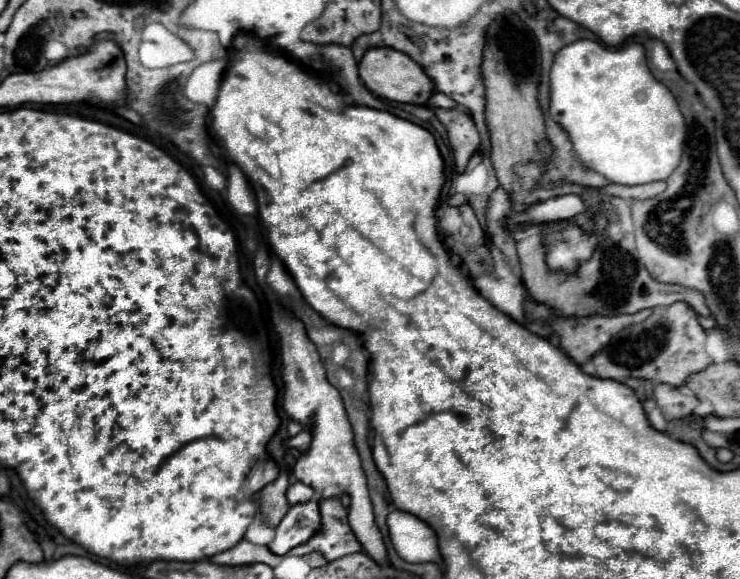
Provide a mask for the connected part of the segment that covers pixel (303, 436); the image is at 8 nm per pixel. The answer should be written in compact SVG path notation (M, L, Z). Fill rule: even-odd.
M304 429L304 431L300 431L296 437L292 437L290 439L290 445L294 445L298 451L302 451L302 453L306 453L308 451L308 445L312 443L312 431L310 429Z

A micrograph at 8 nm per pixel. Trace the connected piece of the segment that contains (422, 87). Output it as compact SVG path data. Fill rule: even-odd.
M384 47L368 49L368 53L364 53L362 61L358 63L358 75L372 93L376 93L378 97L390 99L390 101L424 105L434 91L432 81L426 77L420 65L416 65L406 53L400 53L396 49L384 49Z

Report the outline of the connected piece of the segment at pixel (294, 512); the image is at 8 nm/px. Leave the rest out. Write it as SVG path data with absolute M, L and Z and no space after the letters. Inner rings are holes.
M318 501L292 505L286 517L276 527L276 537L268 543L268 549L276 555L286 555L290 549L310 541L320 531Z

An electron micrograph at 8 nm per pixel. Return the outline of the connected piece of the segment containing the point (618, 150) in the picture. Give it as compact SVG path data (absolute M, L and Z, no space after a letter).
M580 39L562 47L550 69L550 117L568 133L580 161L612 183L664 181L682 157L686 119L672 91L650 73L640 43L612 51Z

